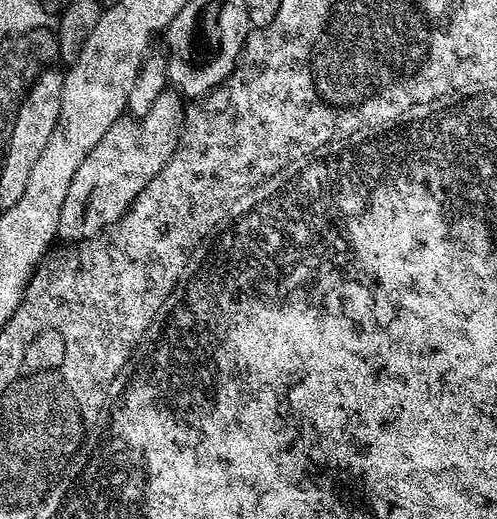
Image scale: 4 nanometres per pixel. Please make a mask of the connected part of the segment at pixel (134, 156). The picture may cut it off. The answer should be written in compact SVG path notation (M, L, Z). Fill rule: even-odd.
M165 91L158 95L141 121L116 121L86 155L86 159L82 159L82 167L74 171L74 179L70 179L70 187L62 203L58 230L61 238L87 239L111 225L128 209L142 187L146 187L146 183L150 183L150 179L154 179L154 175L158 175L158 171L162 171L164 164L175 155L186 121L181 94L176 93Z

